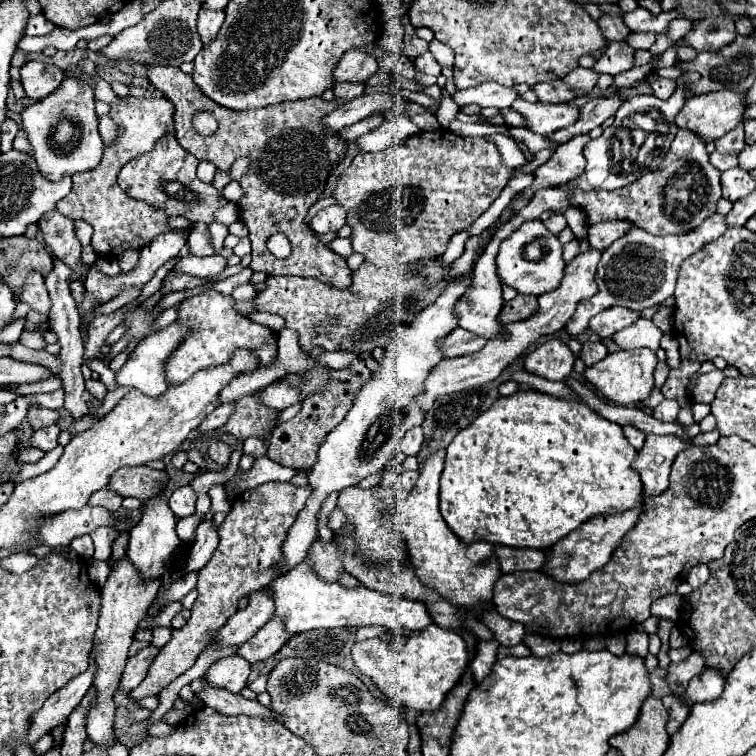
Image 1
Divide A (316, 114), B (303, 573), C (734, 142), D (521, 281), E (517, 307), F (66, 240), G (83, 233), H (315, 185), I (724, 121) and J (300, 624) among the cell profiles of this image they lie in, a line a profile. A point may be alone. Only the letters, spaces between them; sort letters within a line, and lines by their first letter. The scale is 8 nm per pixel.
A H
B J
C
D
E
F
G
I

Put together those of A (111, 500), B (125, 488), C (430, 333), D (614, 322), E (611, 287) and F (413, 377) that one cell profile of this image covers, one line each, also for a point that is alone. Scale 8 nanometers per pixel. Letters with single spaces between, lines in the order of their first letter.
A
B
C F
D
E

